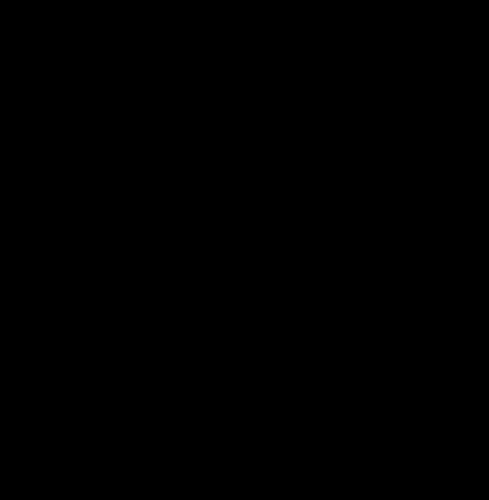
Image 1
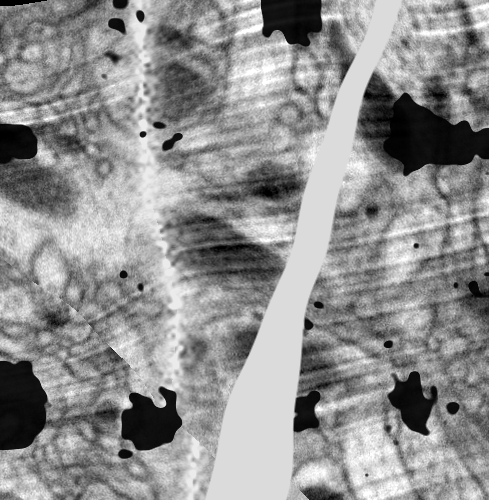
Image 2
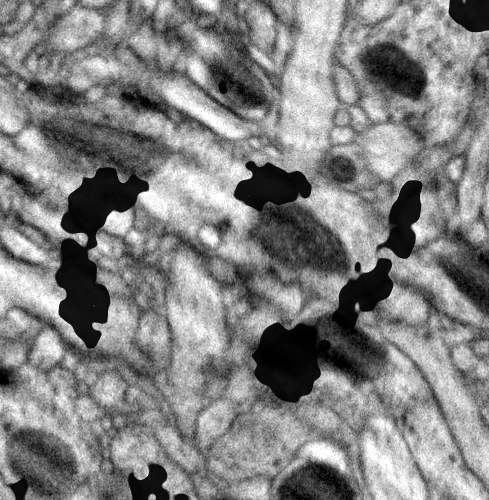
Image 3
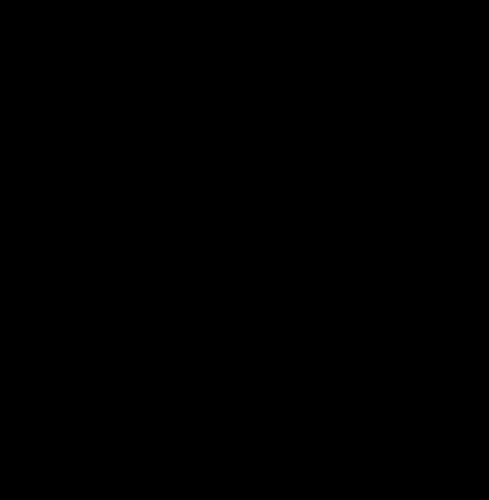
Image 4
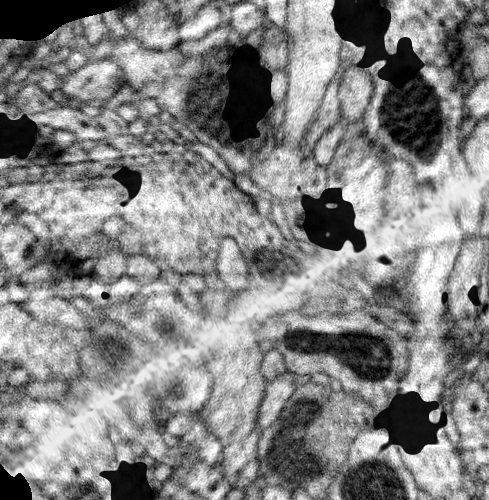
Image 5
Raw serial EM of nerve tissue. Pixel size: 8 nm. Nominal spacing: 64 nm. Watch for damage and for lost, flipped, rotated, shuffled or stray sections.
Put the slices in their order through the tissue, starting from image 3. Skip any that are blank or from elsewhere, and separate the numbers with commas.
3, 2, 5

